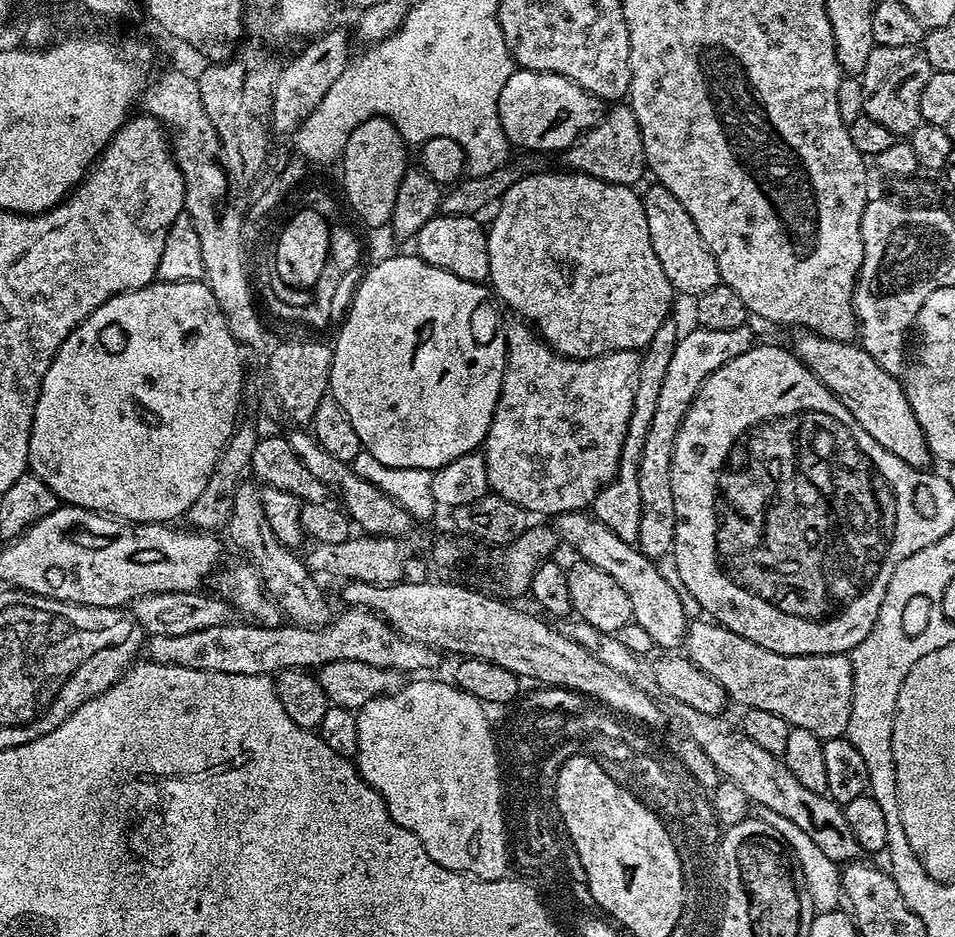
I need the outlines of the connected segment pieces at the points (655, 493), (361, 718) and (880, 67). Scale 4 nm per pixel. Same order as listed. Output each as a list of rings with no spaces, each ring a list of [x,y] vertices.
[[[748,324],[738,326],[734,330],[710,330],[699,326],[693,327],[693,332],[688,332],[677,339],[674,346],[674,358],[670,358],[670,367],[666,369],[666,378],[662,378],[662,391],[658,393],[658,406],[654,406],[654,419],[650,422],[650,434],[646,434],[646,446],[642,446],[642,462],[638,466],[638,491],[642,493],[642,523],[638,526],[636,544],[644,555],[658,561],[663,555],[673,551],[676,542],[676,503],[674,490],[670,486],[670,466],[674,446],[678,438],[678,430],[700,392],[700,387],[726,362],[738,358],[742,354],[753,351],[751,327]]]
[[[428,678],[409,679],[398,691],[392,692],[389,696],[374,698],[356,712],[358,754],[354,758],[354,763],[359,779],[365,780],[369,789],[383,798],[384,805],[388,807],[388,813],[394,822],[398,822],[398,826],[410,830],[415,839],[424,843],[426,854],[438,866],[451,872],[461,872],[464,876],[471,876],[474,880],[503,880],[509,875],[510,870],[503,865],[504,838],[501,836],[500,810],[497,804],[496,759],[493,759],[493,748],[489,743],[488,728],[485,727],[484,722],[489,713],[485,705],[456,687],[455,683],[448,681],[447,684],[444,680],[424,679]]]
[[[876,45],[866,58],[864,71],[859,73],[863,115],[874,118],[886,130],[898,138],[911,137],[912,131],[922,122],[922,90],[932,77],[932,67],[926,58],[923,47]]]

